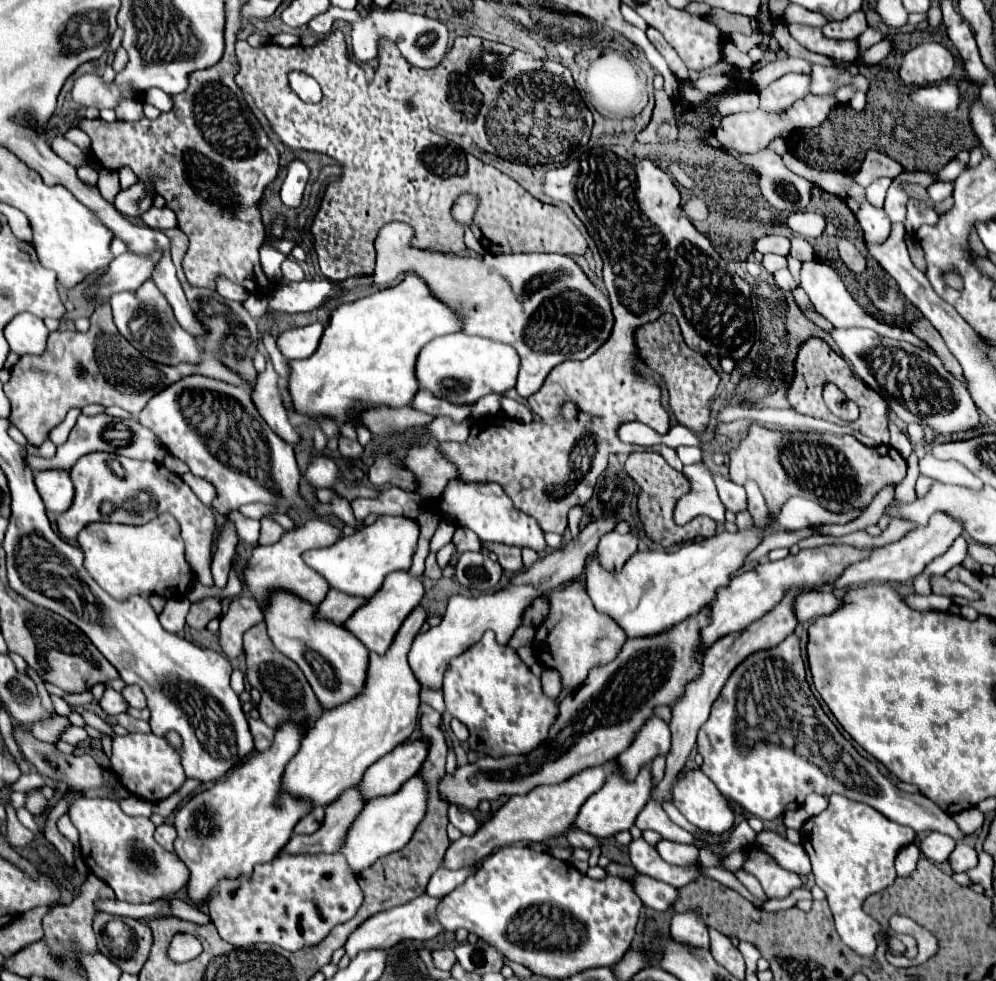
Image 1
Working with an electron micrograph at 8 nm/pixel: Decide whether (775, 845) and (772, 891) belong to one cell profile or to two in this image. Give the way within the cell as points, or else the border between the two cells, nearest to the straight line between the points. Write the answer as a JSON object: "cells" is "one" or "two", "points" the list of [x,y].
{"cells":"two","points":[[753,845],[764,851],[766,855],[772,856],[773,862],[776,862],[777,866],[793,871],[804,878]]}

